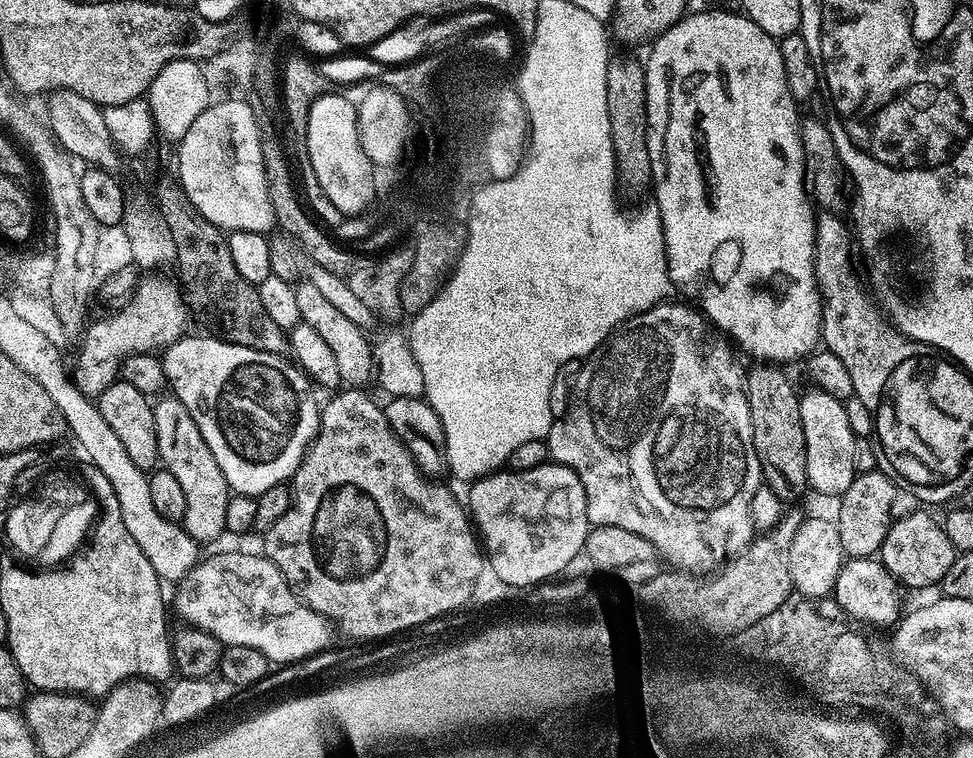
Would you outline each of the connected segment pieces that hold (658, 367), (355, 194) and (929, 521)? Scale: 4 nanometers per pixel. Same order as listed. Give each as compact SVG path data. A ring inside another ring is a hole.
M661 302L645 312L637 312L629 320L612 329L605 340L593 348L589 356L579 365L580 373L572 384L568 405L564 413L557 415L548 431L546 443L548 455L555 463L564 464L578 474L582 490L586 490L586 514L589 525L621 527L652 543L659 555L669 560L671 567L688 574L708 574L744 551L754 539L751 518L751 499L762 487L762 475L758 454L754 450L754 434L751 432L750 406L745 388L746 372L736 361L733 345L709 321L703 312L684 304Z
M322 95L309 108L309 158L322 196L340 211L341 217L356 218L360 216L359 212L373 207L377 177L371 159L360 145L357 105L344 96L336 95Z
M912 512L901 520L900 517L893 519L881 544L878 559L905 589L935 589L946 570L954 566L957 555L955 546L950 542L950 538L946 538L941 521L937 517L935 520L928 512Z

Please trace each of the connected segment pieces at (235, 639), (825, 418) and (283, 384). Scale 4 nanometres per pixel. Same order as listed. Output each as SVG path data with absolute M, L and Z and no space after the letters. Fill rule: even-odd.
M220 552L205 560L203 557L175 588L176 612L184 622L193 628L214 634L214 638L218 638L225 646L250 646L265 654L269 663L278 666L293 664L327 649L331 643L330 622L305 604L280 573L278 566L274 566L272 560L262 554Z
M811 390L799 397L802 429L806 440L807 487L824 496L840 498L858 475L854 464L854 444L857 437L850 430L850 418L846 418L845 401L836 399L829 392Z
M208 334L203 335L185 335L176 340L175 343L168 345L163 351L163 369L166 370L171 395L180 400L186 410L190 412L190 418L194 420L195 425L198 426L198 430L201 431L202 438L205 439L206 446L214 454L214 459L218 462L218 468L222 470L229 489L241 496L258 497L272 486L278 486L279 484L291 481L292 477L295 476L300 459L304 457L304 453L308 451L308 445L312 443L312 439L316 436L316 431L320 429L321 405L319 403L316 404L315 398L312 397L312 391L314 391L312 381L303 372L297 370L297 367L287 359L271 355L264 351L250 350L249 347L238 346L234 343L226 343L219 337L213 337Z

